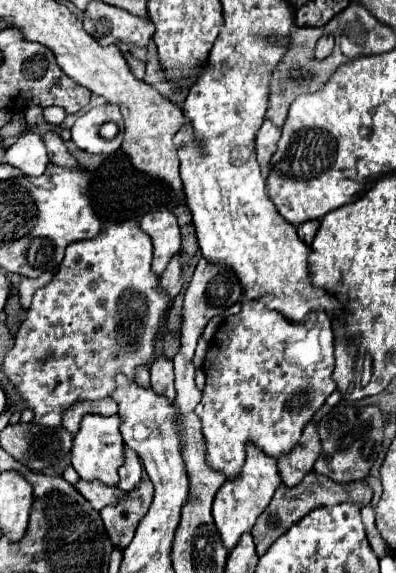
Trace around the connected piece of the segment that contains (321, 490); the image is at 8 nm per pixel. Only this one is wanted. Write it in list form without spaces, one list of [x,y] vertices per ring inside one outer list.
[[[315,472],[309,474],[311,480],[303,480],[299,486],[285,486],[281,484],[273,496],[273,500],[269,502],[269,506],[263,510],[263,514],[259,516],[259,520],[255,522],[255,528],[251,530],[251,536],[255,540],[257,546],[257,554],[261,556],[283,532],[287,532],[287,528],[291,524],[295,524],[299,518],[303,518],[307,512],[311,512],[313,508],[319,506],[335,506],[341,502],[351,502],[357,504],[359,508],[367,506],[373,498],[373,490],[365,480],[355,480],[355,482],[347,482],[347,484],[339,484],[335,480],[327,480],[327,476],[319,476]]]

